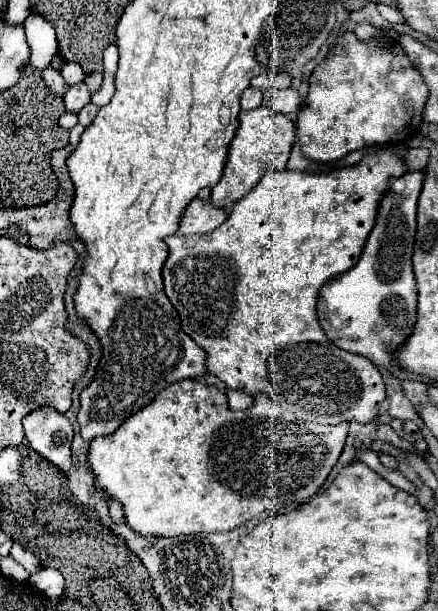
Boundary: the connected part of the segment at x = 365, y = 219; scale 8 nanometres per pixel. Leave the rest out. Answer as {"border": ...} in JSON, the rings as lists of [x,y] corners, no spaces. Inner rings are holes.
{"border":[[[378,153],[374,157],[362,159],[358,165],[344,167],[344,169],[332,171],[332,173],[266,171],[260,177],[260,181],[252,187],[252,191],[232,207],[230,217],[218,229],[214,229],[210,233],[202,233],[202,235],[174,235],[166,241],[170,247],[170,257],[168,257],[166,267],[162,271],[164,289],[166,289],[170,303],[174,305],[174,309],[180,315],[184,333],[190,335],[206,351],[206,355],[208,355],[206,357],[206,371],[208,373],[222,379],[226,383],[226,387],[232,391],[240,391],[240,393],[246,393],[252,397],[256,393],[270,395],[276,403],[280,403],[286,411],[296,413],[302,421],[312,421],[312,423],[314,421],[316,423],[342,423],[342,421],[346,421],[346,423],[352,423],[352,421],[372,423],[378,417],[378,409],[386,397],[386,387],[384,387],[382,375],[370,359],[356,355],[356,353],[350,353],[350,351],[342,351],[326,337],[326,333],[320,327],[318,317],[316,317],[316,293],[320,291],[320,287],[328,279],[348,271],[350,267],[354,267],[358,263],[362,247],[364,247],[366,237],[368,237],[368,231],[372,231],[372,223],[376,219],[376,199],[380,199],[380,195],[384,195],[384,187],[388,187],[388,179],[392,175],[402,175],[404,171],[406,171],[406,165],[392,153]]]}

